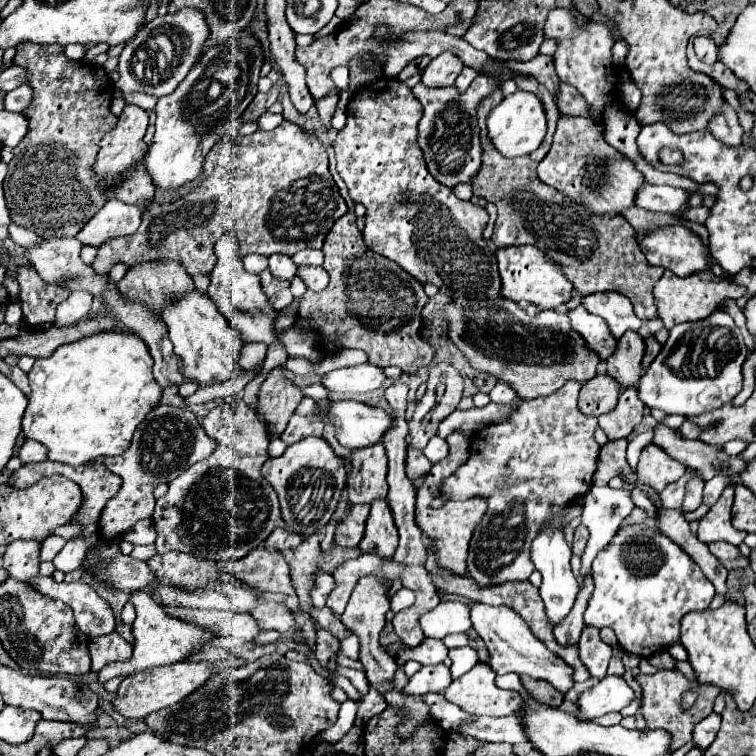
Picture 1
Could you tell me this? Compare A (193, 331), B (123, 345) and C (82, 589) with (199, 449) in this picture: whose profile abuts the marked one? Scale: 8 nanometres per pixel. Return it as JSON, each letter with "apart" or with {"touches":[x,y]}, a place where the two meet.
{"A":"apart","B":{"touches":[133,434]},"C":"apart"}

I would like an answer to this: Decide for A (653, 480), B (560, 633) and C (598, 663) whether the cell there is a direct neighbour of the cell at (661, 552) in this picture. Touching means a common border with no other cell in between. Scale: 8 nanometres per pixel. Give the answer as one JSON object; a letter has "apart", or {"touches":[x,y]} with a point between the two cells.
{"A":"apart","B":{"touches":[589,598]},"C":{"touches":[592,625]}}

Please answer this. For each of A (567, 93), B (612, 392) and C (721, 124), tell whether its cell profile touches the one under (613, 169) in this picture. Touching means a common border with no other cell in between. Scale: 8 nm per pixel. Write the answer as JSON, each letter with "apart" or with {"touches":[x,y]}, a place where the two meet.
{"A":{"touches":[575,116]},"B":"apart","C":"apart"}

